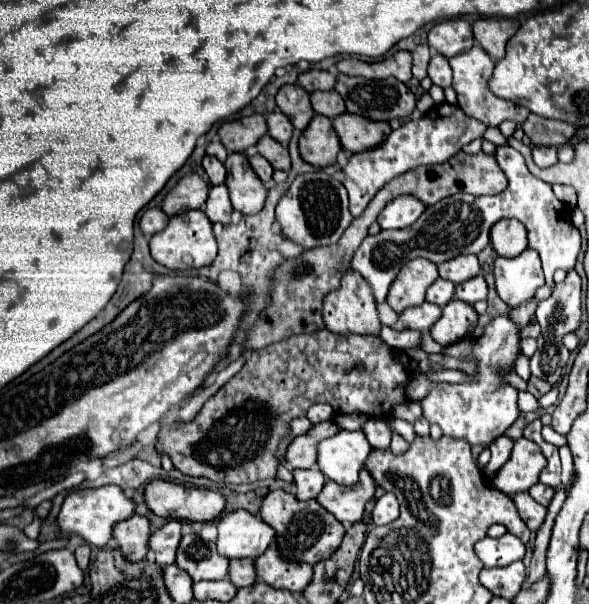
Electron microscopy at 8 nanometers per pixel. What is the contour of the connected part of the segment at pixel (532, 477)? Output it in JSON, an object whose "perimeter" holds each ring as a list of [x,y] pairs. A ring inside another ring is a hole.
{"perimeter":[[[520,437],[514,443],[510,459],[496,471],[492,485],[506,495],[516,495],[522,491],[528,491],[532,485],[538,483],[538,475],[546,465],[546,457],[542,455],[540,447],[530,441]]]}

